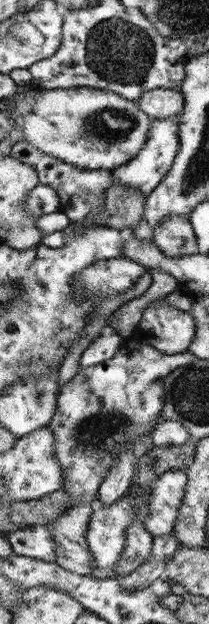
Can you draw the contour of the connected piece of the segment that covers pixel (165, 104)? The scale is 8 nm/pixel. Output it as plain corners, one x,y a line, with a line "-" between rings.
156,88
144,92
138,103
151,120
170,119
183,111
185,99
181,92
175,89

